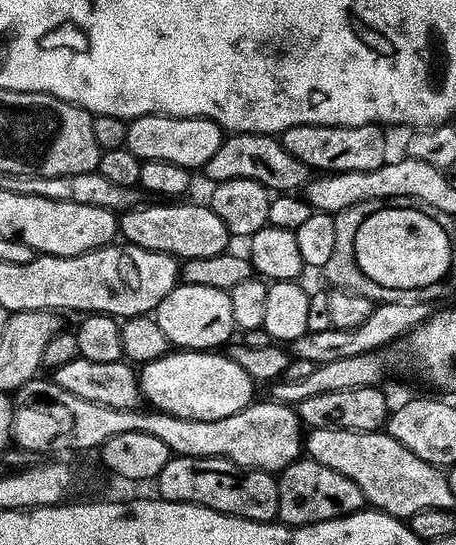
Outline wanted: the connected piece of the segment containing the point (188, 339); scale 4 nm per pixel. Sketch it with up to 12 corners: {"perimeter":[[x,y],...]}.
{"perimeter":[[176,284],[153,319],[168,345],[219,350],[237,332],[231,293]]}

